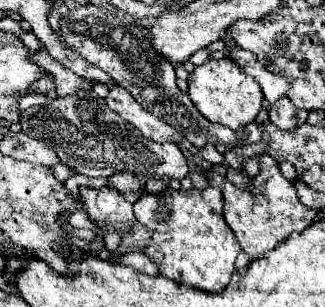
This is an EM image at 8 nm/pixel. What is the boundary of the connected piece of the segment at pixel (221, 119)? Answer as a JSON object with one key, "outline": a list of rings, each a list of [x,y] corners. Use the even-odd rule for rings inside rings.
{"outline":[[[231,58],[221,60],[207,60],[205,64],[197,66],[189,74],[189,98],[193,100],[195,108],[213,124],[227,126],[231,130],[239,130],[253,122],[261,110],[263,92],[255,78],[247,76]]]}

